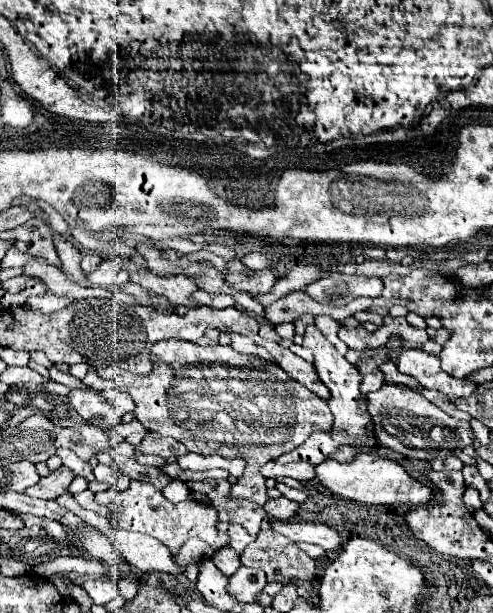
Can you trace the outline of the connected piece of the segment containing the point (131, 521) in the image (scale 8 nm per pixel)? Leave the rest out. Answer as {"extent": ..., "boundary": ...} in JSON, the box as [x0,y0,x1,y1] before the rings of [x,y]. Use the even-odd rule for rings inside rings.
{"extent":[95,481,229,555],"boundary":[[[131,481],[129,489],[125,489],[125,491],[115,491],[115,489],[101,491],[95,495],[95,499],[99,505],[109,509],[113,527],[151,535],[151,537],[159,539],[171,551],[171,555],[177,555],[181,545],[191,537],[199,537],[199,539],[207,541],[213,551],[219,551],[229,545],[229,537],[217,529],[219,515],[217,515],[217,509],[213,509],[213,505],[205,505],[205,503],[199,503],[193,499],[187,499],[187,501],[181,501],[175,505],[175,503],[167,501],[159,489],[155,489],[153,485],[149,485],[145,481]]]}

